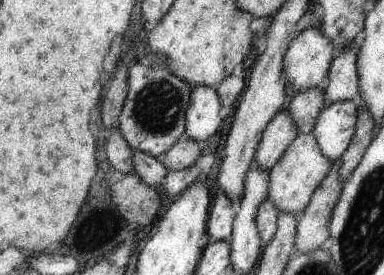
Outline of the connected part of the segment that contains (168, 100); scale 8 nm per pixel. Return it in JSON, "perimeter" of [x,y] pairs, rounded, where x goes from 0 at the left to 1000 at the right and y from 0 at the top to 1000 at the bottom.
{"perimeter":[[[346,229],[331,262],[331,360],[307,425],[315,491],[352,549],[349,625],[391,676],[417,676],[438,636],[438,611],[414,582],[482,476],[482,396],[492,382],[492,309],[440,255]]]}

